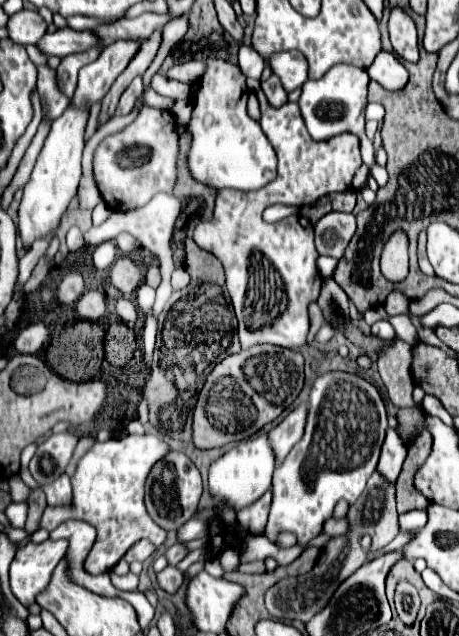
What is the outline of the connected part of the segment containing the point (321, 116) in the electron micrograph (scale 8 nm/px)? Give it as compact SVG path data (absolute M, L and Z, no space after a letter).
M335 65L331 71L327 71L317 81L307 81L303 85L303 93L299 99L301 115L305 119L307 131L313 139L323 141L339 133L353 133L361 139L361 155L363 161L369 165L369 171L373 179L379 183L379 187L385 187L389 181L387 169L375 165L375 153L373 153L373 141L365 133L365 107L367 107L367 87L369 87L369 73L367 69L353 67L353 65Z

